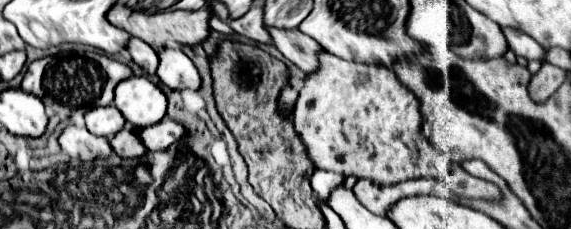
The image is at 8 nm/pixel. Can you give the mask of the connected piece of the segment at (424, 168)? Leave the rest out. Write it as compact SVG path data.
M327 50L317 52L317 70L305 76L305 84L299 92L299 98L293 108L293 122L305 140L309 156L313 156L313 164L321 170L339 172L343 176L367 178L379 186L393 186L413 178L435 178L449 186L449 190L457 196L469 198L499 198L499 192L485 180L471 176L461 170L459 164L441 156L429 142L421 140L421 110L419 100L411 90L399 84L395 74L385 66L373 66L363 62L353 62L345 58L337 58Z

